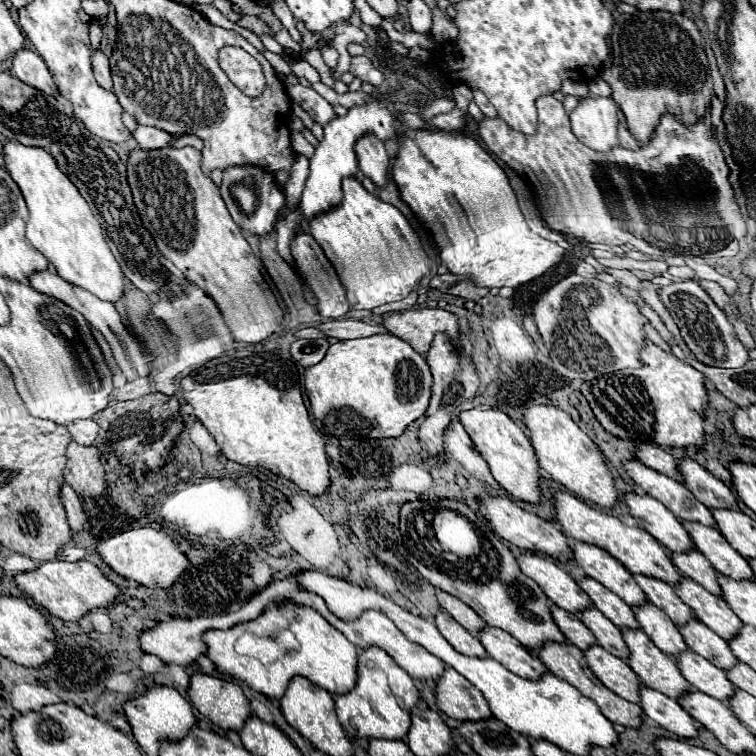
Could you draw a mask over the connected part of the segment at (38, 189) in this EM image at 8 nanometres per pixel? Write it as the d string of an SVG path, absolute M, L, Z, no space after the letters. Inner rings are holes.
M7 140L3 144L3 160L5 170L21 188L31 214L27 222L27 240L57 268L63 280L89 290L101 300L119 300L125 288L121 266L111 254L91 206L79 194L77 186L59 170L55 158L43 148Z

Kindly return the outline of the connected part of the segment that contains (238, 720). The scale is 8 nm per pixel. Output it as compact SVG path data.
M193 672L187 692L193 706L219 728L239 732L251 716L249 700L235 682Z

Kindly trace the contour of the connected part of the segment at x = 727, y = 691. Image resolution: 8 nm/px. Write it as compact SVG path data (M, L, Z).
M685 650L675 658L675 662L677 662L683 678L693 688L697 688L721 702L725 702L733 694L735 686L727 680L725 672L721 668L713 666L709 660L705 660L697 652Z

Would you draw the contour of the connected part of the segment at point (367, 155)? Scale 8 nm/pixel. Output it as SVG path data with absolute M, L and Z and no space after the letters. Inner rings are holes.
M365 134L355 142L355 154L359 170L367 178L371 178L377 186L383 186L387 182L387 172L389 172L389 156L385 152L383 142L373 134Z

